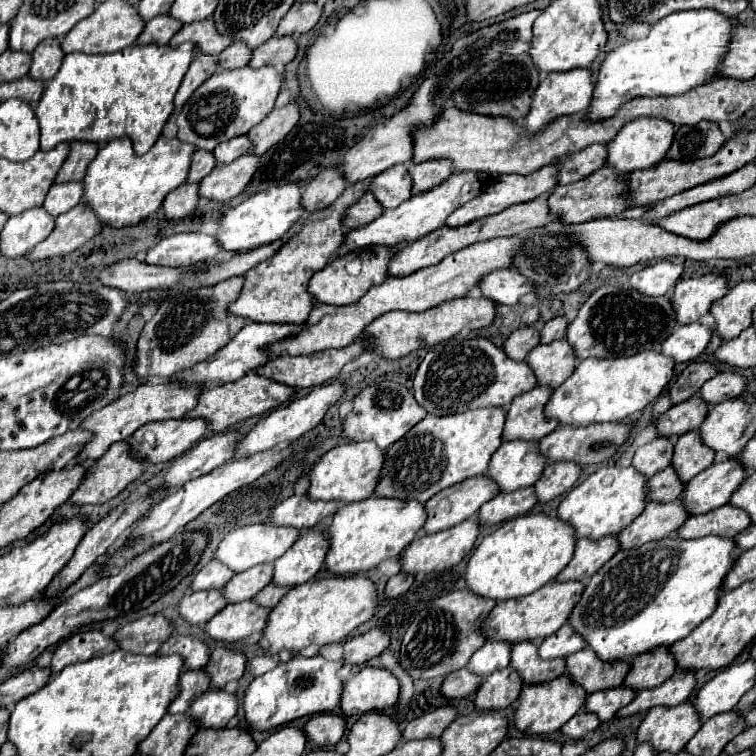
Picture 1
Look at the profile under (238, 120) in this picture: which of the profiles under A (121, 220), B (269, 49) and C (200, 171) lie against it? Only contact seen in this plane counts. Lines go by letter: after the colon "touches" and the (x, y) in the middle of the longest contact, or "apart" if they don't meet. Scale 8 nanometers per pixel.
A: touches (186, 143)
B: touches (264, 65)
C: touches (204, 149)

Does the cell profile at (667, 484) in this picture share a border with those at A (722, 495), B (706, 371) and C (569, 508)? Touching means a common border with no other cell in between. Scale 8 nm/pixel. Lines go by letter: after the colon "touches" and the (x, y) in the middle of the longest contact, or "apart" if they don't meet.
A: touches (682, 490)
B: apart
C: touches (647, 490)

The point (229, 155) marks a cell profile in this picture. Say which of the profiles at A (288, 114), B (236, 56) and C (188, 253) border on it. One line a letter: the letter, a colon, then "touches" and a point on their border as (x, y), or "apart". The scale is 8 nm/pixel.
A: touches (249, 143)
B: apart
C: apart

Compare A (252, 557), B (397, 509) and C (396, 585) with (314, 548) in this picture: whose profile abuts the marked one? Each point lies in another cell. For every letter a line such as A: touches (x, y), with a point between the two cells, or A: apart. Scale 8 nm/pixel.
A: touches (285, 551)
B: touches (327, 543)
C: apart

